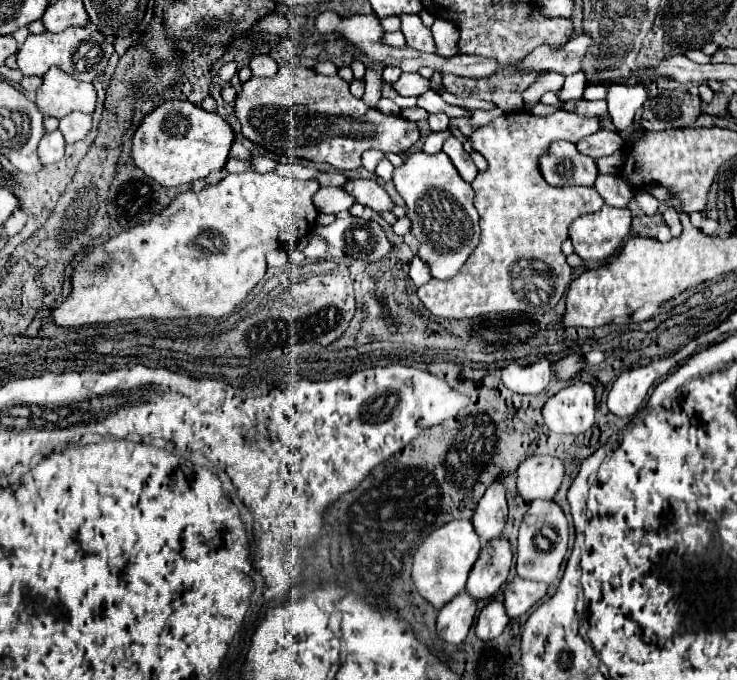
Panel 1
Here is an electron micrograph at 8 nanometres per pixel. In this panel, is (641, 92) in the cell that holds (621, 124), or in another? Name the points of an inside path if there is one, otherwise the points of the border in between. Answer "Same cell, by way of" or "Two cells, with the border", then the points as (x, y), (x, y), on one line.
Same cell, by way of (626, 108)

